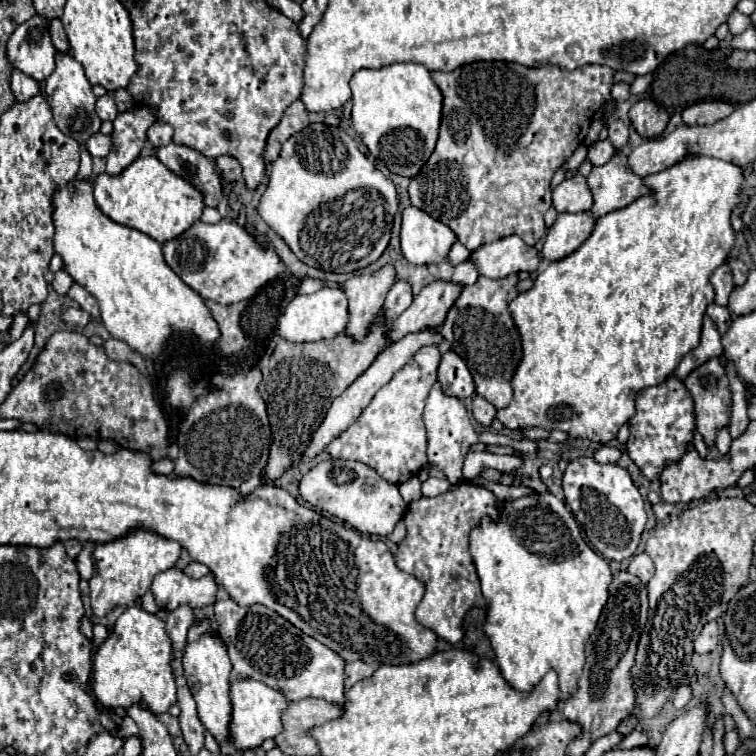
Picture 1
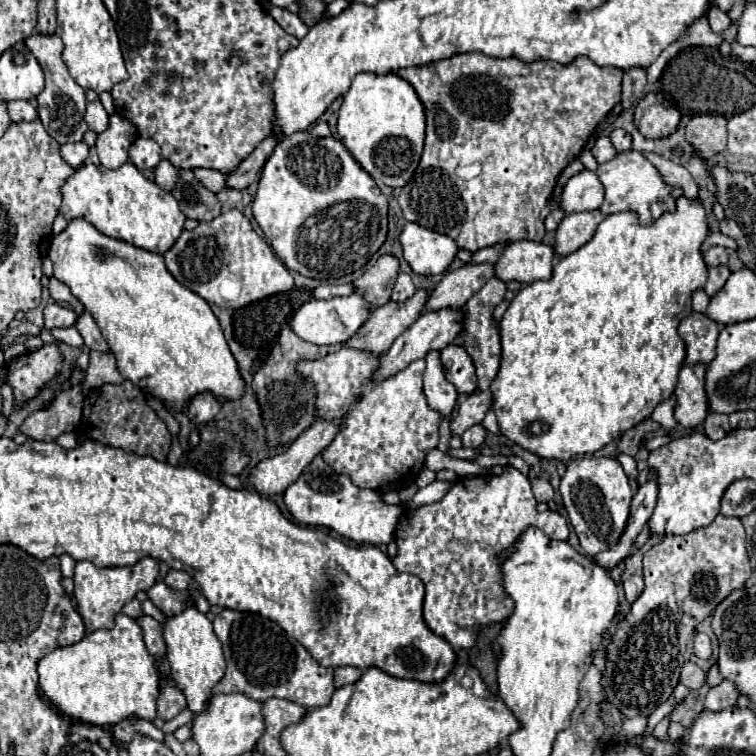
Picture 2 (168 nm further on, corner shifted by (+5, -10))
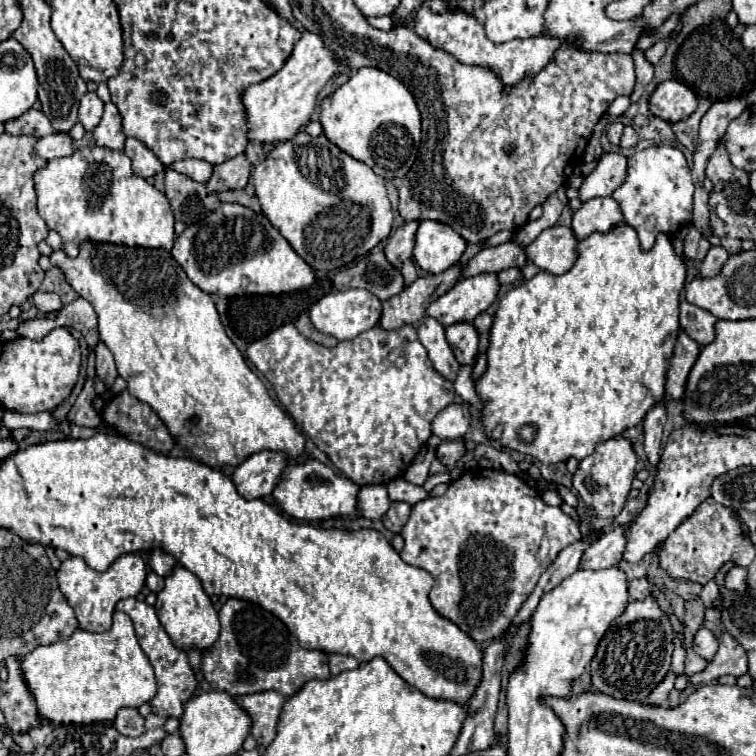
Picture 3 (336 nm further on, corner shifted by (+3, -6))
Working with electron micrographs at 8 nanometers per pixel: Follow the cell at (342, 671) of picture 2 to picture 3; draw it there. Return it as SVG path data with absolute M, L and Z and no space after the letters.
M329 654L329 668L331 674L341 674L343 670L355 670L355 666L359 666L359 662L351 656L343 656L343 654Z

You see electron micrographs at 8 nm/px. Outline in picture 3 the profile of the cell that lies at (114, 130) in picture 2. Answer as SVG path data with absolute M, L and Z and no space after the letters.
M113 102L105 104L105 114L99 122L99 126L93 130L93 140L101 148L109 150L123 150L125 146L125 134L121 128L121 114Z

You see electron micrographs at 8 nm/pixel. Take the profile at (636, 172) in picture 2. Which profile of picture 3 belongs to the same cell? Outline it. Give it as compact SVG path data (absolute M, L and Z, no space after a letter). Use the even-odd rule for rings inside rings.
M669 144L635 152L627 160L627 178L613 192L613 198L619 202L625 222L637 230L643 250L649 250L655 244L655 236L659 233L673 236L683 222L691 220L693 210L693 180L683 152ZM649 218L655 220L653 229L647 227Z

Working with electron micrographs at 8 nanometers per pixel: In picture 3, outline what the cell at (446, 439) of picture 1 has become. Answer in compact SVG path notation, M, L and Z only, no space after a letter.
M423 318L423 322L417 328L417 334L419 334L419 340L421 340L421 344L425 346L425 350L429 354L429 360L431 360L433 368L443 378L453 382L457 378L459 364L457 364L447 340L445 340L443 326L433 318Z

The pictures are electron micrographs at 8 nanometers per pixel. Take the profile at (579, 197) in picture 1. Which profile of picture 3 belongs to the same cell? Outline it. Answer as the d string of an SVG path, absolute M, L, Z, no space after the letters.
M609 152L601 156L597 168L583 178L579 186L579 200L587 202L597 196L611 196L613 190L625 178L625 166L627 166L627 158L619 152Z

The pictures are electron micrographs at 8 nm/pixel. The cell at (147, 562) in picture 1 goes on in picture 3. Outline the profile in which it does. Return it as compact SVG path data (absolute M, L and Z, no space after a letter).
M125 554L119 560L115 560L109 566L109 570L95 572L87 566L83 558L71 556L57 570L57 580L59 580L61 592L65 594L67 602L75 610L79 626L87 632L105 632L111 628L111 616L113 616L115 604L123 598L137 596L143 590L147 580L147 566L139 554Z

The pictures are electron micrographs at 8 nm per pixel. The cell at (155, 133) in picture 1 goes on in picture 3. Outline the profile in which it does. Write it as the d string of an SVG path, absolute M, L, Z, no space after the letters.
M127 138L123 152L133 160L135 174L139 174L143 178L151 178L151 176L155 176L155 174L159 174L159 172L165 170L165 166L159 162L159 158L155 156L155 152L149 150L137 138Z

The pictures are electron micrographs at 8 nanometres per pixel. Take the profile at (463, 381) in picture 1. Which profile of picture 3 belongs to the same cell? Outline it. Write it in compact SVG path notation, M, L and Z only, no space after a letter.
M469 322L453 324L453 326L445 328L445 334L447 334L447 342L449 342L457 362L461 366L475 364L475 358L479 352L479 334L477 334L475 326Z

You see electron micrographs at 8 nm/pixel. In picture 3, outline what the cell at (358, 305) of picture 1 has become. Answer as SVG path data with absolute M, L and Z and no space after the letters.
M405 222L401 228L391 232L387 244L385 244L385 258L395 266L401 268L407 258L411 258L411 250L415 244L415 230L419 222Z

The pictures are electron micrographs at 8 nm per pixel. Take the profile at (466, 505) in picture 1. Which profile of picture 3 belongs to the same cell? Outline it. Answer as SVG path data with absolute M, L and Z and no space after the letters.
M493 468L463 472L449 484L443 496L415 504L401 536L405 540L401 550L403 562L415 564L435 578L435 588L429 592L431 606L479 644L501 636L537 586L543 570L565 546L585 538L569 514L557 506L545 504L539 492L527 486L519 476Z

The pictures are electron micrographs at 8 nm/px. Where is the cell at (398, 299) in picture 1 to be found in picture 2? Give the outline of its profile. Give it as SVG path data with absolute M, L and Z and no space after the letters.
M399 274L397 276L397 282L395 282L395 288L393 288L393 294L391 294L391 300L395 302L405 302L405 298L411 298L415 294L415 286L411 282L411 276L409 274Z

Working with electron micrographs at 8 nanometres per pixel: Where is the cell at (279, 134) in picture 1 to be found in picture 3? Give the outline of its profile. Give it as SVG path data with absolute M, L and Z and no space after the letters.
M239 154L219 166L215 166L211 180L207 182L207 188L211 192L223 192L223 190L241 190L245 188L249 180L251 164L245 154Z

